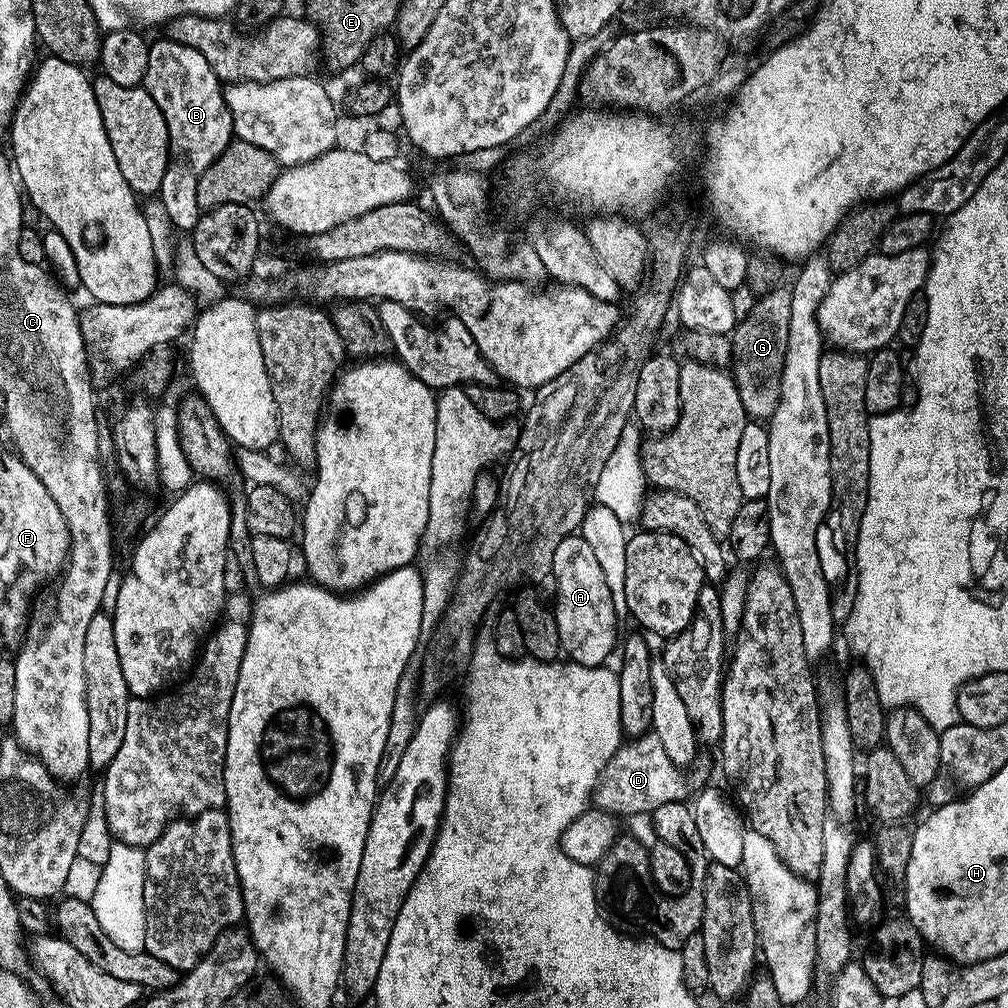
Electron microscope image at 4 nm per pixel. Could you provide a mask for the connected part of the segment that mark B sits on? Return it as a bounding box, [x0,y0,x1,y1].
[142,38,234,233]

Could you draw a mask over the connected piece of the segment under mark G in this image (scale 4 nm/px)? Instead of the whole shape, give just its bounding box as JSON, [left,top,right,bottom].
[730,286,791,422]

